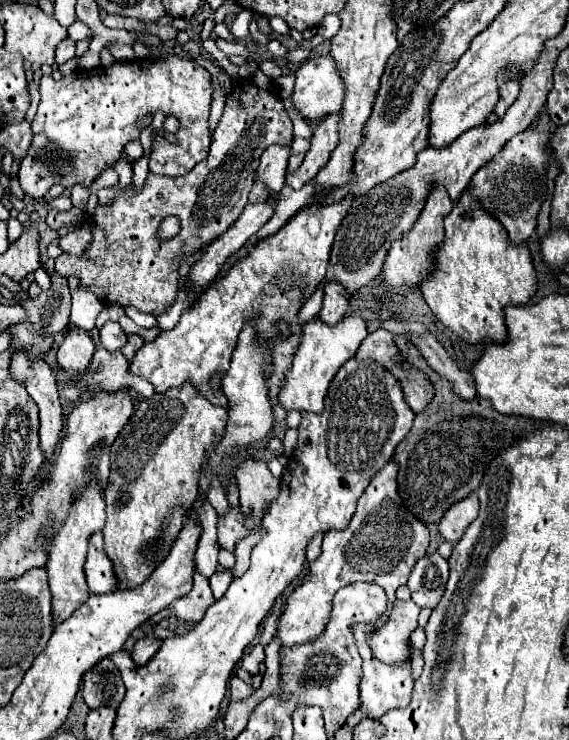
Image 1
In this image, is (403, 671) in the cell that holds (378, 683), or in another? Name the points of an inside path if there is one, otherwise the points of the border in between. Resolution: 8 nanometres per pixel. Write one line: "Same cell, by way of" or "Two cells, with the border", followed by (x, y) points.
Same cell, by way of (391, 680)

